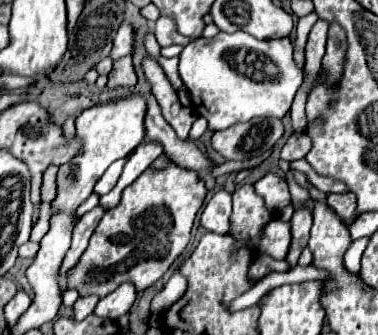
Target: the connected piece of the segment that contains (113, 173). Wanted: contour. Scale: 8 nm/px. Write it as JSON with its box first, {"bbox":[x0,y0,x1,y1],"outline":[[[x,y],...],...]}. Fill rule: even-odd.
{"bbox":[93,158,127,196],"outline":[[[127,158],[117,160],[117,162],[115,162],[115,164],[113,164],[113,166],[99,178],[99,182],[97,182],[95,188],[93,188],[93,192],[95,192],[97,196],[103,196],[103,194],[107,194],[107,192],[113,190],[113,186],[115,186],[117,180],[119,180],[119,174],[121,174],[125,162],[127,162]]]}

